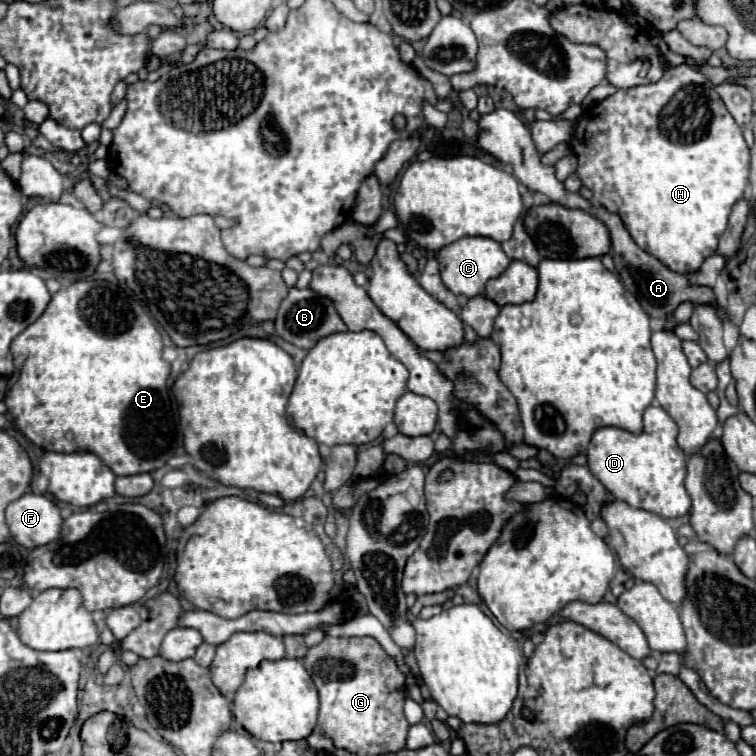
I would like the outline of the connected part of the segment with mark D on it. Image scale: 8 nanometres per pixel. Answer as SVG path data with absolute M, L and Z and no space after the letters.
M651 405L645 409L643 415L643 423L645 429L641 435L633 435L625 429L617 429L617 427L603 427L599 431L595 431L595 435L591 437L589 449L587 449L587 467L589 471L603 483L603 487L619 501L625 501L627 505L631 505L633 509L643 509L649 513L655 513L659 517L681 517L685 513L689 513L691 509L691 497L685 489L685 453L683 449L677 445L677 423L659 407L659 405Z

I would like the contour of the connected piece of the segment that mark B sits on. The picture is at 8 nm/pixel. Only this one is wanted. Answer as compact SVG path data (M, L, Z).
M291 287L289 295L285 297L285 301L279 307L279 313L275 319L275 331L279 337L293 343L295 347L311 349L319 339L323 339L331 333L337 333L337 331L347 331L347 327L345 327L343 319L339 317L337 309L333 307L331 299L325 299L325 295L317 295L317 291L313 291L311 287L305 287L305 289Z

